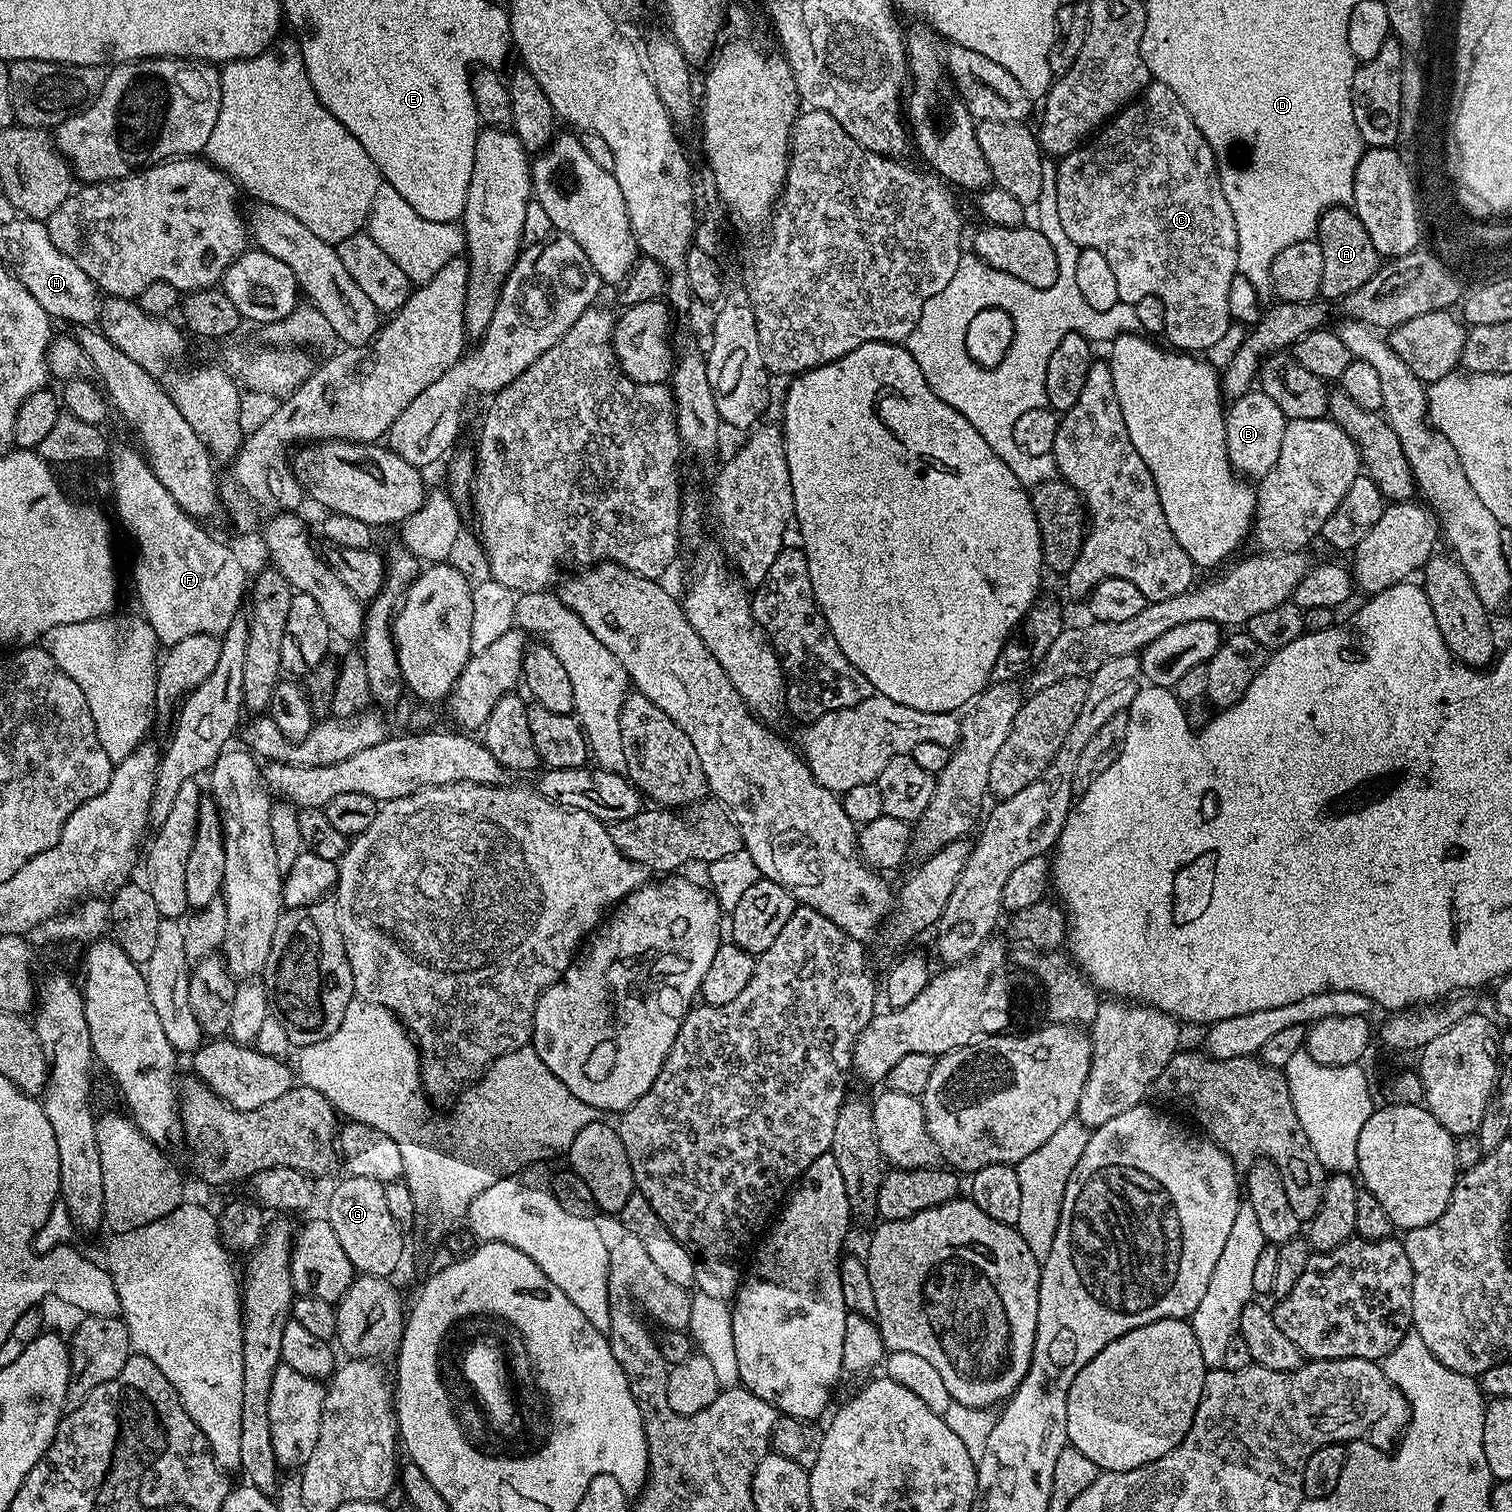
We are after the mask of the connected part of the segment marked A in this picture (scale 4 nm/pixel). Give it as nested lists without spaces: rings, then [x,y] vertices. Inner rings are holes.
[[[1348,206],[1327,208],[1320,216],[1315,239],[1322,246],[1322,282],[1320,296],[1325,301],[1343,301],[1345,296],[1354,294],[1358,286],[1370,282],[1370,278],[1382,263],[1382,258],[1374,250],[1374,242],[1366,234],[1366,226],[1357,218],[1355,211]]]

